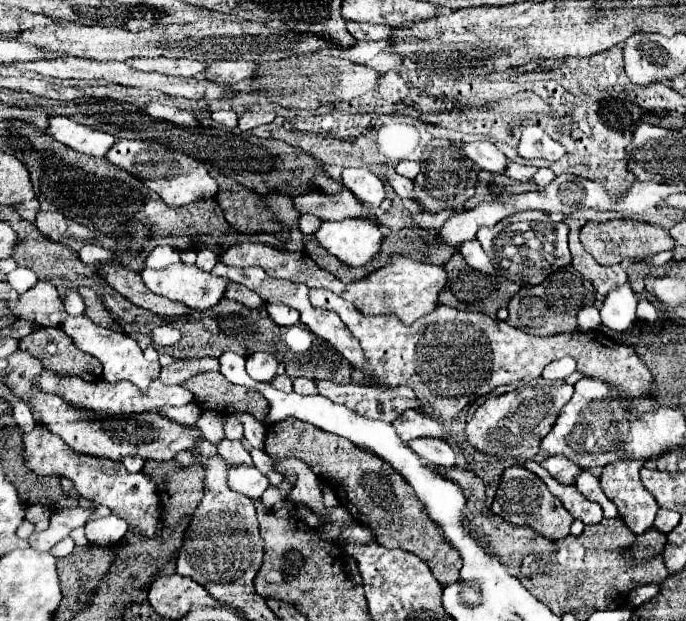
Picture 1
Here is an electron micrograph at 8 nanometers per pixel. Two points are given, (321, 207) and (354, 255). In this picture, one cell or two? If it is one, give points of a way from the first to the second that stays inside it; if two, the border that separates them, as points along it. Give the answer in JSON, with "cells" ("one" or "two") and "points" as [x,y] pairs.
{"cells":"two","points":[[323,221],[342,221],[346,218],[357,218],[360,220],[369,220],[370,222],[377,224],[379,227],[383,227]]}

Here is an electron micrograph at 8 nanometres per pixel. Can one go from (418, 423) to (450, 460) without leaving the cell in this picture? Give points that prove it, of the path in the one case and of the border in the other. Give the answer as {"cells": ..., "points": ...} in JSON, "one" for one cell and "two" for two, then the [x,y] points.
{"cells":"two","points":[[409,443],[411,441],[415,441],[415,439],[418,438],[433,438],[440,439],[441,441],[446,441]]}

